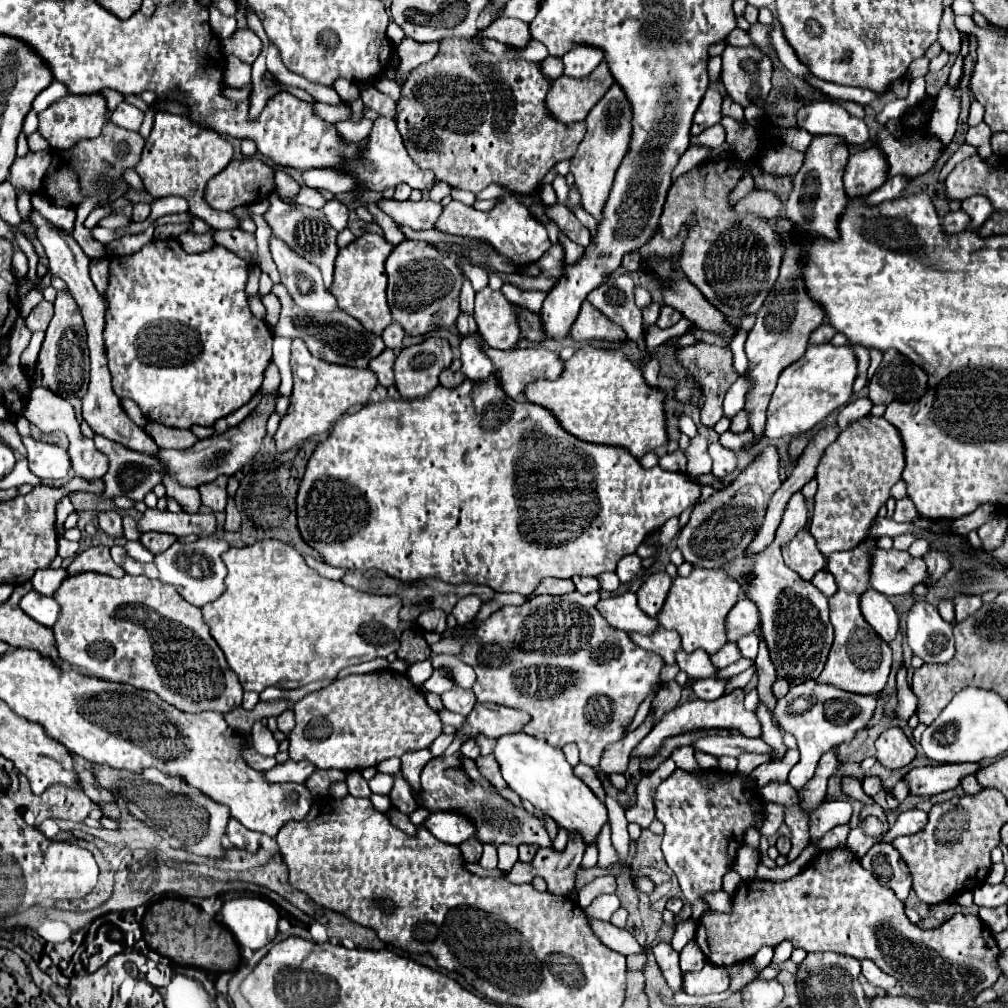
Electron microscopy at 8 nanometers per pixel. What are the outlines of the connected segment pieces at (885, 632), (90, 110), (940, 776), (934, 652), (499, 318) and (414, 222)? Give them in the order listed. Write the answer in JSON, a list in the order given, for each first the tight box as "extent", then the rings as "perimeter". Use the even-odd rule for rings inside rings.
[{"extent":[860,588,898,644],"perimeter":[[[868,588],[860,598],[860,608],[866,622],[880,634],[884,642],[890,644],[898,634],[898,614],[892,602],[874,588]]]},{"extent":[38,94,108,150],"perimeter":[[[68,94],[60,98],[58,102],[54,102],[50,108],[46,108],[44,112],[40,112],[38,118],[40,118],[38,132],[48,140],[48,144],[54,150],[68,150],[78,140],[96,138],[100,134],[102,126],[108,120],[108,108],[106,108],[106,100],[102,94],[86,94],[86,96]]]},{"extent":[902,764,978,796],"perimeter":[[[934,764],[912,768],[902,776],[902,780],[908,784],[912,796],[934,796],[944,790],[956,788],[962,776],[974,774],[976,770],[978,764]]]},{"extent":[906,600,954,662],"perimeter":[[[916,600],[906,614],[908,646],[924,662],[950,662],[954,656],[952,624],[944,622],[936,606]]]},{"extent":[474,286,520,350],"perimeter":[[[488,286],[476,292],[474,320],[478,324],[478,332],[484,336],[490,348],[510,350],[516,346],[520,338],[516,312],[502,292]]]},{"extent":[378,198,442,230],"perimeter":[[[380,198],[378,208],[384,210],[392,220],[396,220],[400,226],[408,226],[412,230],[430,230],[436,226],[438,216],[442,214],[442,206],[432,200],[420,200],[420,202],[398,202]]]}]

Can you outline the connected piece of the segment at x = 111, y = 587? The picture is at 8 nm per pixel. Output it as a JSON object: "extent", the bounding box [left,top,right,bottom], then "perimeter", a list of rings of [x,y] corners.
{"extent":[52,572,242,714],"perimeter":[[[84,572],[68,576],[54,594],[54,600],[60,604],[60,616],[52,626],[58,654],[78,672],[156,692],[162,700],[184,712],[212,710],[226,714],[240,706],[242,686],[238,676],[230,670],[220,646],[212,640],[200,608],[182,600],[174,588],[146,576],[124,574],[122,578],[112,578]]]}

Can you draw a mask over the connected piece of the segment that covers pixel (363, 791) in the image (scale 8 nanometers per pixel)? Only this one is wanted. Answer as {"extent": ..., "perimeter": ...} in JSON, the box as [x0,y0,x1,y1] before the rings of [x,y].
{"extent":[346,772,372,798],"perimeter":[[[350,772],[346,778],[346,784],[348,784],[348,792],[354,798],[370,798],[370,794],[372,794],[368,788],[368,782],[360,776],[360,772]]]}

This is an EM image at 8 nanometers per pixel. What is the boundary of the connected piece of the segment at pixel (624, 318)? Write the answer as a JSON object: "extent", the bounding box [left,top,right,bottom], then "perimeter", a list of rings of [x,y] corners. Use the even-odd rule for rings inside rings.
{"extent":[588,274,642,336],"perimeter":[[[628,274],[610,278],[588,294],[588,300],[614,324],[622,326],[626,336],[642,336],[642,312],[634,304],[634,282]]]}

